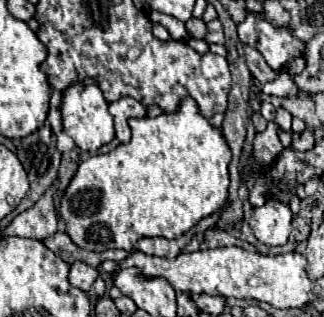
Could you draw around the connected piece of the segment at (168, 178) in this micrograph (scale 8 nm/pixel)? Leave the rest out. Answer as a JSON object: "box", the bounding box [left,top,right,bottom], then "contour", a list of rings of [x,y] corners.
{"box":[59,98,231,252],"contour":[[[185,98],[183,106],[179,108],[179,112],[173,112],[173,114],[161,114],[157,118],[131,118],[129,120],[129,126],[131,126],[131,142],[129,144],[119,144],[115,150],[107,152],[107,154],[99,154],[99,156],[93,156],[89,160],[83,160],[75,172],[75,176],[71,178],[69,186],[65,188],[63,192],[63,198],[61,198],[61,206],[59,206],[59,216],[65,224],[65,234],[83,250],[93,250],[93,252],[105,252],[105,250],[125,250],[125,252],[131,252],[135,250],[135,244],[139,238],[151,238],[151,236],[161,236],[161,238],[167,238],[167,240],[173,240],[173,238],[179,238],[183,236],[185,232],[189,232],[201,218],[217,212],[225,200],[227,200],[227,186],[229,186],[229,172],[227,172],[227,166],[231,162],[231,150],[223,138],[223,134],[213,128],[207,118],[203,118],[197,110],[197,104],[193,102],[193,98]]]}

